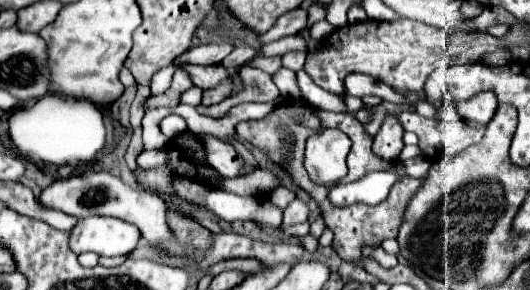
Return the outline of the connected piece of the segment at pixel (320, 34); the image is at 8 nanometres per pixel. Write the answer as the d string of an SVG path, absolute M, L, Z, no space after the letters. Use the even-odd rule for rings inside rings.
M317 21L317 23L311 27L311 37L317 39L317 41L325 41L333 31L335 31L335 27L331 27L327 21Z

